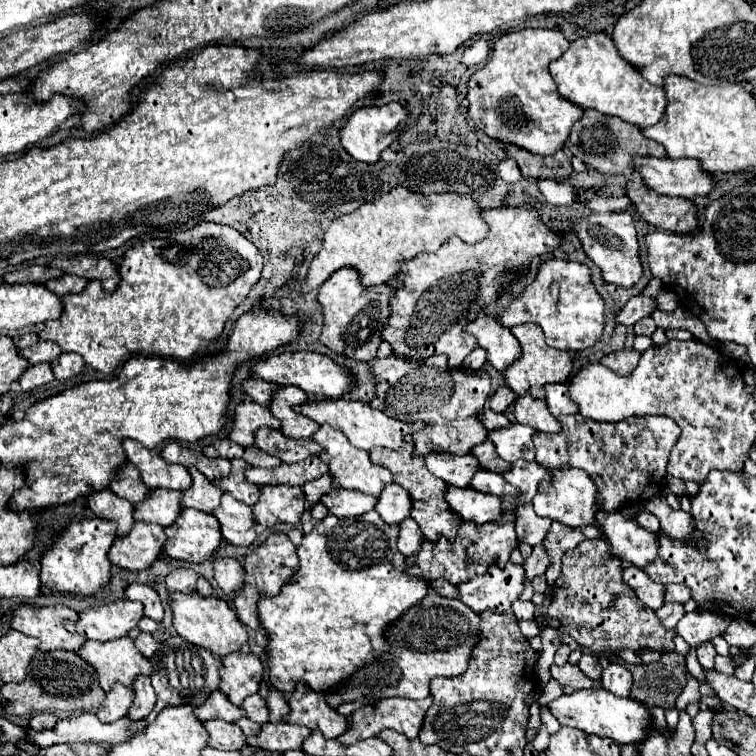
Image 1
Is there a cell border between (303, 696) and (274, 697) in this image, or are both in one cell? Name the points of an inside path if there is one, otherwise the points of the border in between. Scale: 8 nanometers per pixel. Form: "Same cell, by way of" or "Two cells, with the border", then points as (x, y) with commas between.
Two cells, with the border (286, 721), (286, 719), (289, 717), (289, 714), (291, 713), (291, 709), (287, 701), (287, 698)

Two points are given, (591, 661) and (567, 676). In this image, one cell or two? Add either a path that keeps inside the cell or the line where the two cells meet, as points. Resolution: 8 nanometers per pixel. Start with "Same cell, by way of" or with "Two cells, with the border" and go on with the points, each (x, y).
Two cells, with the border (579, 665), (579, 668), (582, 670), (582, 673), (585, 673), (589, 678), (601, 679)

